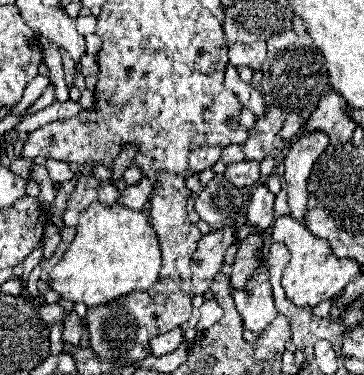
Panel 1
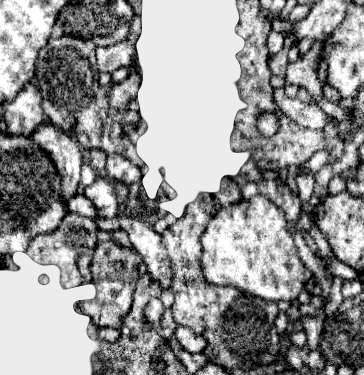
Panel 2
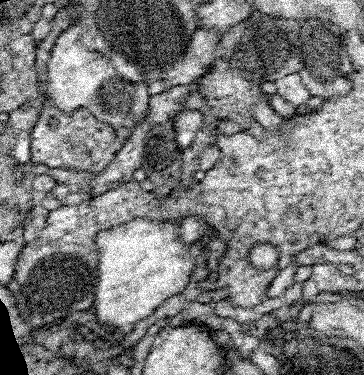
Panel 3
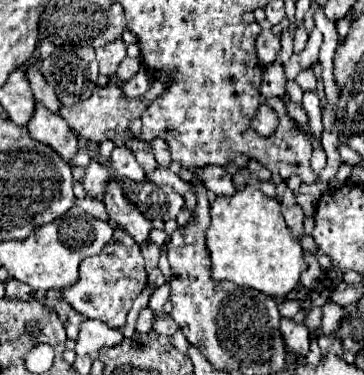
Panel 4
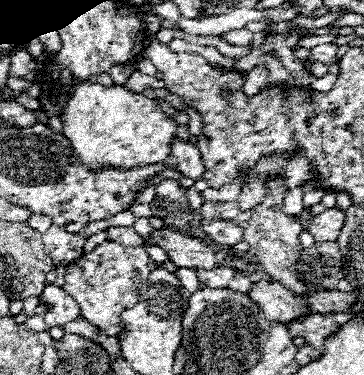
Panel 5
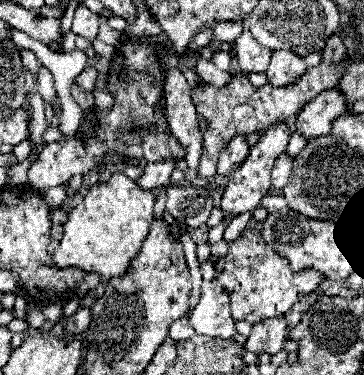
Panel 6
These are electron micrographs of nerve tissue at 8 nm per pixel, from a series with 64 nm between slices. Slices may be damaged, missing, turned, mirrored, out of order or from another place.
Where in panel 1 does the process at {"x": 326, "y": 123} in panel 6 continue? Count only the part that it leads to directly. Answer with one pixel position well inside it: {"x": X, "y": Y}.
{"x": 299, "y": 162}

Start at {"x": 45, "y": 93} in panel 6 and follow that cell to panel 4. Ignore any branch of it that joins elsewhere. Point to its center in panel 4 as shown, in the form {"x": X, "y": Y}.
{"x": 312, "y": 107}

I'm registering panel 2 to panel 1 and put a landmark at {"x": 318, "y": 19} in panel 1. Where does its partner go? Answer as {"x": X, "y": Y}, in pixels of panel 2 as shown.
{"x": 45, "y": 19}

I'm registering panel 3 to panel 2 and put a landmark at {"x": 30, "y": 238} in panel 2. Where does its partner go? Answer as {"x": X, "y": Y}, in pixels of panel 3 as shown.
{"x": 97, "y": 52}

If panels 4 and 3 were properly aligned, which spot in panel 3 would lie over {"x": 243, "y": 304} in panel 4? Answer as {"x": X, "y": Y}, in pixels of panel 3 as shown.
{"x": 82, "y": 275}

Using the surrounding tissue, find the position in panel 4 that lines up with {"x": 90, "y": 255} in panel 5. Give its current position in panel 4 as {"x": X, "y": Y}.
{"x": 137, "y": 293}

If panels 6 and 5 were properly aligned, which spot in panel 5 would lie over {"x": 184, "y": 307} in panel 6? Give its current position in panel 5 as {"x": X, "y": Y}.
{"x": 66, "y": 218}

